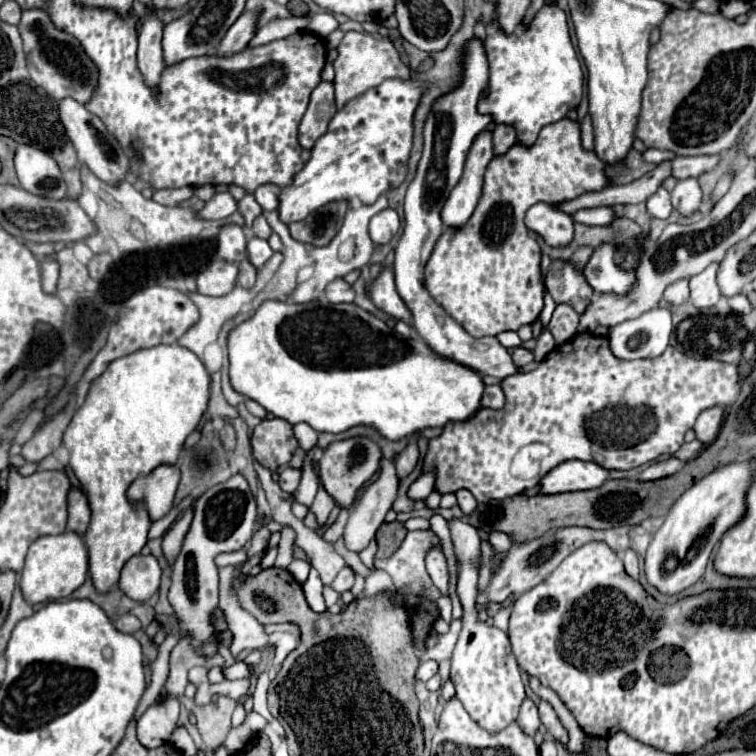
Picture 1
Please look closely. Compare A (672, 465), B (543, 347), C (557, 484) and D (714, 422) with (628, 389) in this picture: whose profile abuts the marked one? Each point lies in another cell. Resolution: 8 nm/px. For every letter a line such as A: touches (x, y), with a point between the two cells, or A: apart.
A: touches (662, 457)
B: touches (548, 354)
C: touches (576, 459)
D: touches (705, 409)

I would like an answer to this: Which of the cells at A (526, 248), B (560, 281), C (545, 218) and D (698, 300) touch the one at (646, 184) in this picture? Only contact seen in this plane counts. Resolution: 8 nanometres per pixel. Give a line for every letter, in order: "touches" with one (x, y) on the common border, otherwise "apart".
A: touches (581, 195)
B: apart
C: touches (564, 211)
D: apart

